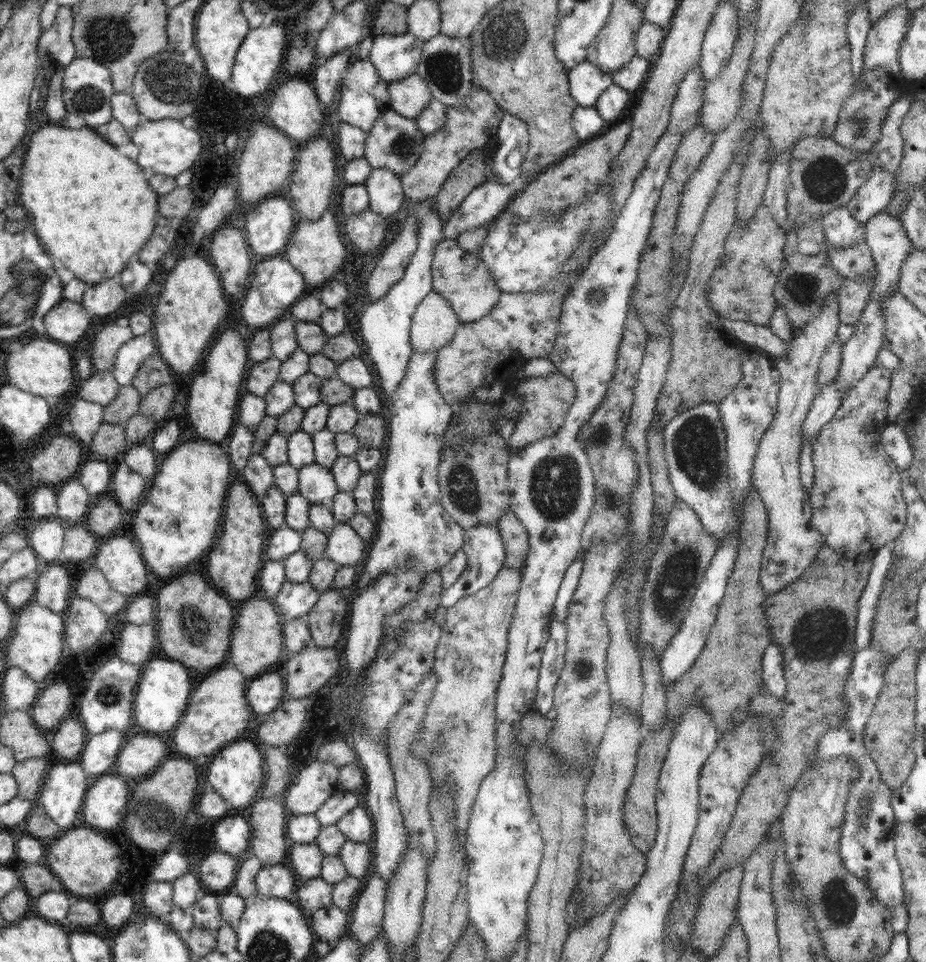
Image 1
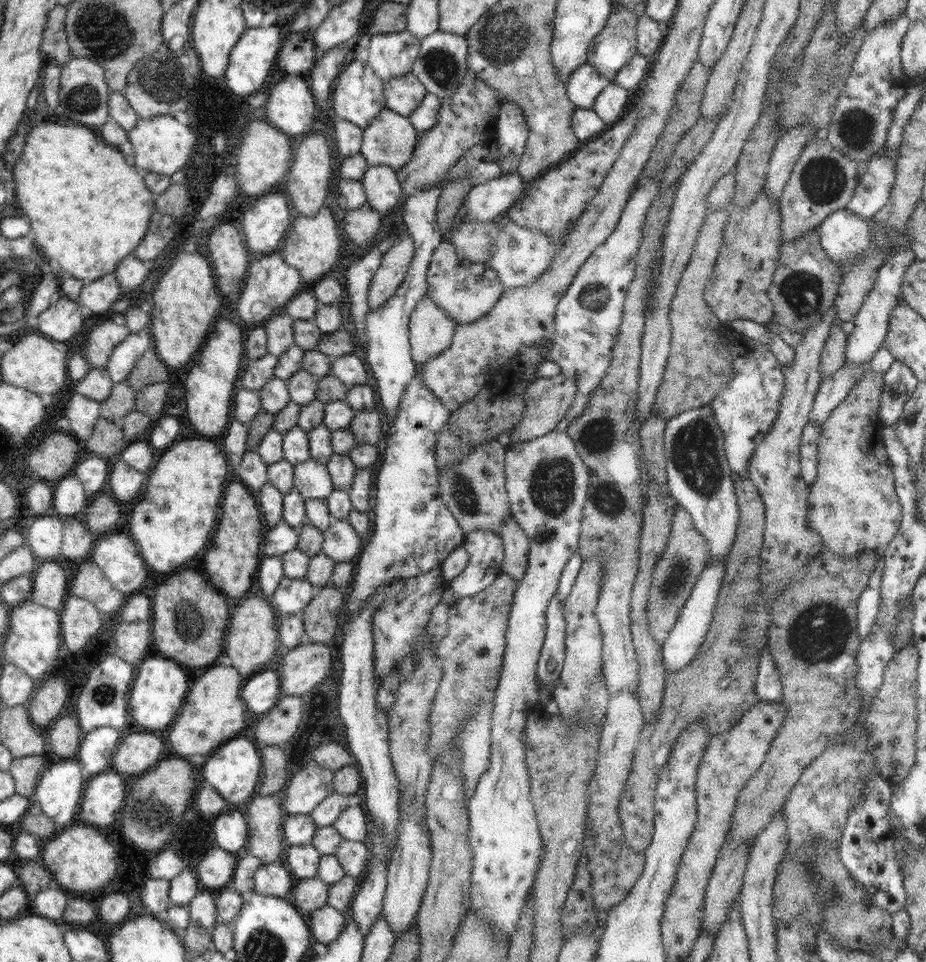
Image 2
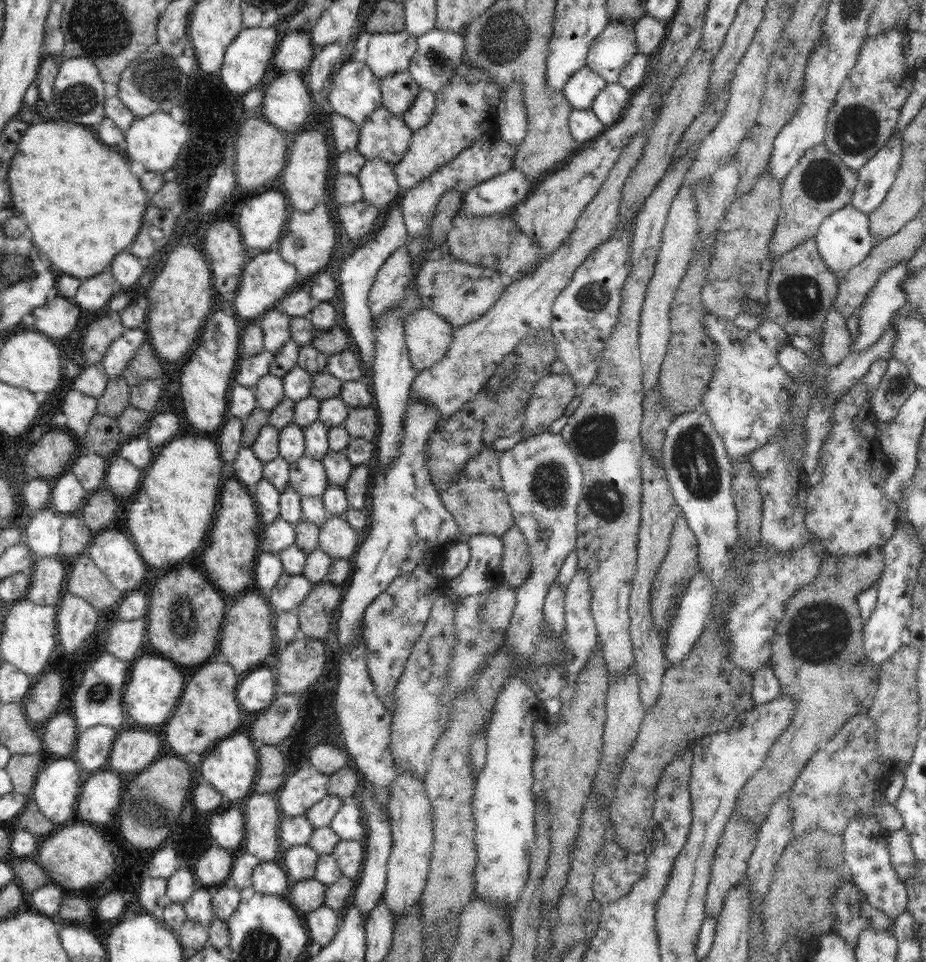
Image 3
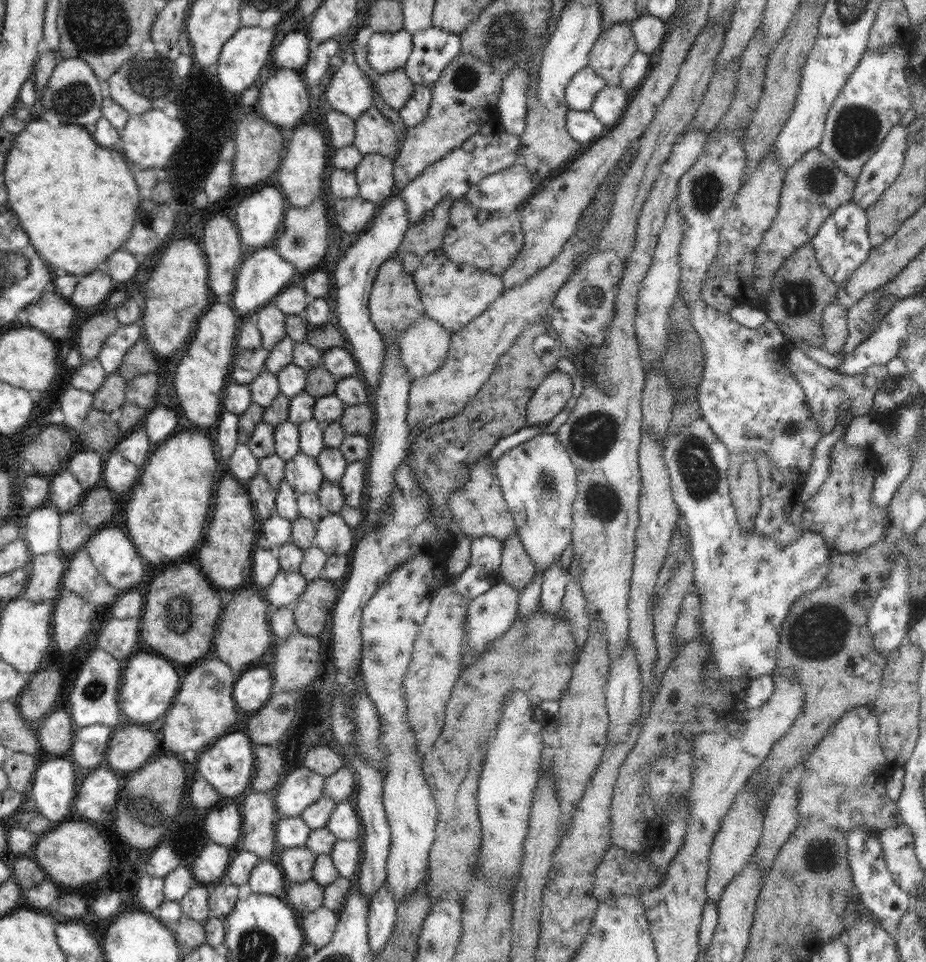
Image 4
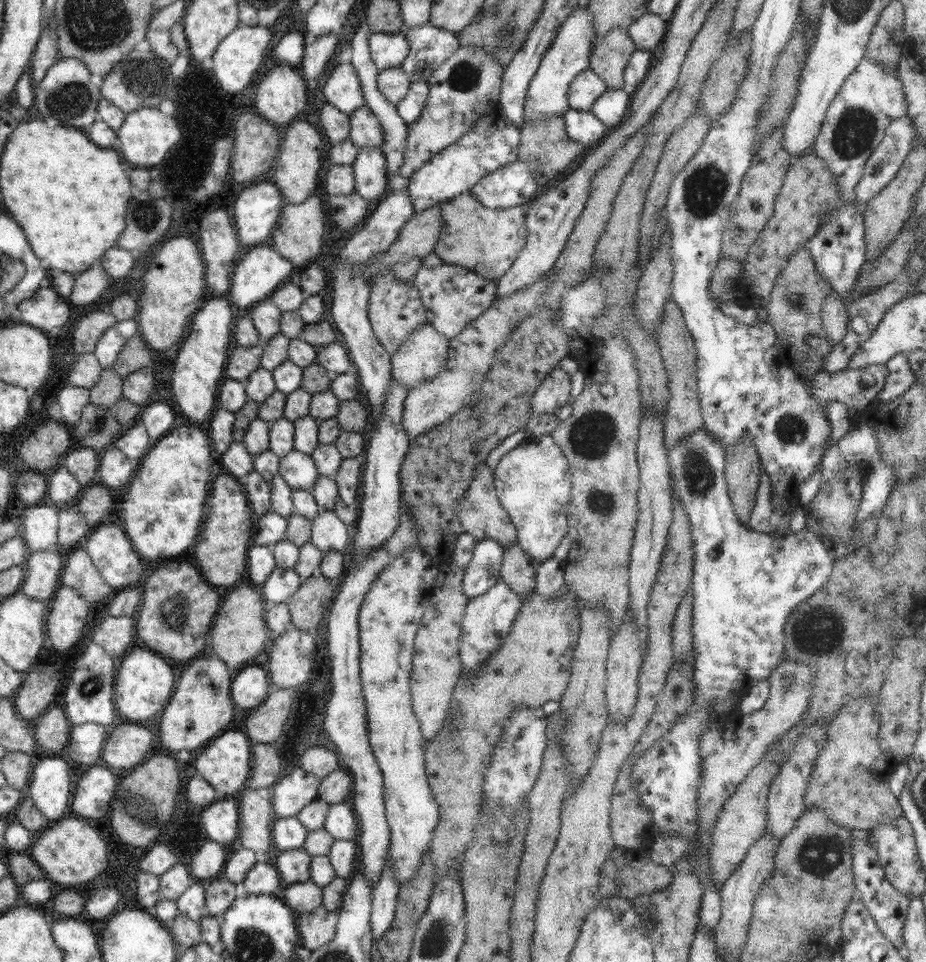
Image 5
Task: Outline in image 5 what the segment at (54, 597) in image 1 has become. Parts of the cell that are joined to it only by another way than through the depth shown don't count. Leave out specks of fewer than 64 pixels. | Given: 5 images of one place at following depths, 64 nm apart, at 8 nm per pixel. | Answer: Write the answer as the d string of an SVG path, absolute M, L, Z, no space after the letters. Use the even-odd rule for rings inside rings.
M57 550L32 551L25 565L21 591L32 600L49 601L60 585L62 558Z

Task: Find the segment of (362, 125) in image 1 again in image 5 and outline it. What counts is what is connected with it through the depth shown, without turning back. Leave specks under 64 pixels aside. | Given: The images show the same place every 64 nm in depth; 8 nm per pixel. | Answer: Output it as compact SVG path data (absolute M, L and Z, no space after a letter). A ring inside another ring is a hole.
M350 63L338 64L326 80L322 93L326 102L347 115L366 106L362 84Z

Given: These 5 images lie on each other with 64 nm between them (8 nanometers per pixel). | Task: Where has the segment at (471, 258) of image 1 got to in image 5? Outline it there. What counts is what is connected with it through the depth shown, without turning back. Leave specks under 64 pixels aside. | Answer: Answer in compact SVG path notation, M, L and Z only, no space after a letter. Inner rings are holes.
M434 251L424 257L414 275L412 286L418 289L428 323L449 339L454 338L469 322L478 318L496 300L498 283L460 265L442 261Z

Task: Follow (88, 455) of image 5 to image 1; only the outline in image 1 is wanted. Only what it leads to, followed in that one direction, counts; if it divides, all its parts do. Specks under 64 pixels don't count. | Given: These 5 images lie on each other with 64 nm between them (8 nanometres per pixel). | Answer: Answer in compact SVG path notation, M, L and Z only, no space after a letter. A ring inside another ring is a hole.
M96 456L96 460L87 461L77 470L76 480L91 495L108 495L108 486L112 483L113 471L105 459Z

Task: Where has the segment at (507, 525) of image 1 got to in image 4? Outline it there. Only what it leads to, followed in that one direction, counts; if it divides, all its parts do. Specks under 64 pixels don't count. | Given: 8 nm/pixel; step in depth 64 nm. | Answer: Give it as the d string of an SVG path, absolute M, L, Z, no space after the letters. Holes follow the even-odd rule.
M518 533L503 540L500 576L502 582L520 592L536 574L537 568L528 557Z

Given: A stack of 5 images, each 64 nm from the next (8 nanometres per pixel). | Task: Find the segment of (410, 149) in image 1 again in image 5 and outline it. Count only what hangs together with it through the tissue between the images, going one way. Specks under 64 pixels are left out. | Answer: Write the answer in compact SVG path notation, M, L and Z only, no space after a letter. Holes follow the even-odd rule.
M362 106L350 117L350 142L360 149L378 148L384 146L384 129L380 127L380 121L376 115L370 112L370 108Z

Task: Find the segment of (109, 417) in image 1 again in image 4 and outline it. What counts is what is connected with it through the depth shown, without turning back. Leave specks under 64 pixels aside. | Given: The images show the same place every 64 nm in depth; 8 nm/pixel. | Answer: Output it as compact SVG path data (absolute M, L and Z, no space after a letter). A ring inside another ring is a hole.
M119 372L106 374L102 388L92 394L93 408L115 416L120 406L126 402L126 384L127 381L120 376Z

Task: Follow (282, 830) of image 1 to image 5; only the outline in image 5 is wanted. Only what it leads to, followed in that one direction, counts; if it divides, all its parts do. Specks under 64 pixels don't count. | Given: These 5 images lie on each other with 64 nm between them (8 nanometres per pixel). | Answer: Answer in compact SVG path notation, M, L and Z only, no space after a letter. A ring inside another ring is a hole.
M246 790L244 796L240 798L240 808L238 808L238 830L242 846L254 852L268 852L272 848L273 824L278 818L272 810L271 799L263 798L256 790Z

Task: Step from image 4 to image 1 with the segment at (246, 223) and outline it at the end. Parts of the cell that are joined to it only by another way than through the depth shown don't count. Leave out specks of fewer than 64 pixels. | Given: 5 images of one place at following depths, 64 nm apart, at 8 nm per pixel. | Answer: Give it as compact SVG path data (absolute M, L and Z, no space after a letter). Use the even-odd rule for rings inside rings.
M280 195L264 198L250 212L244 226L245 238L256 256L281 256L297 224L294 210Z

